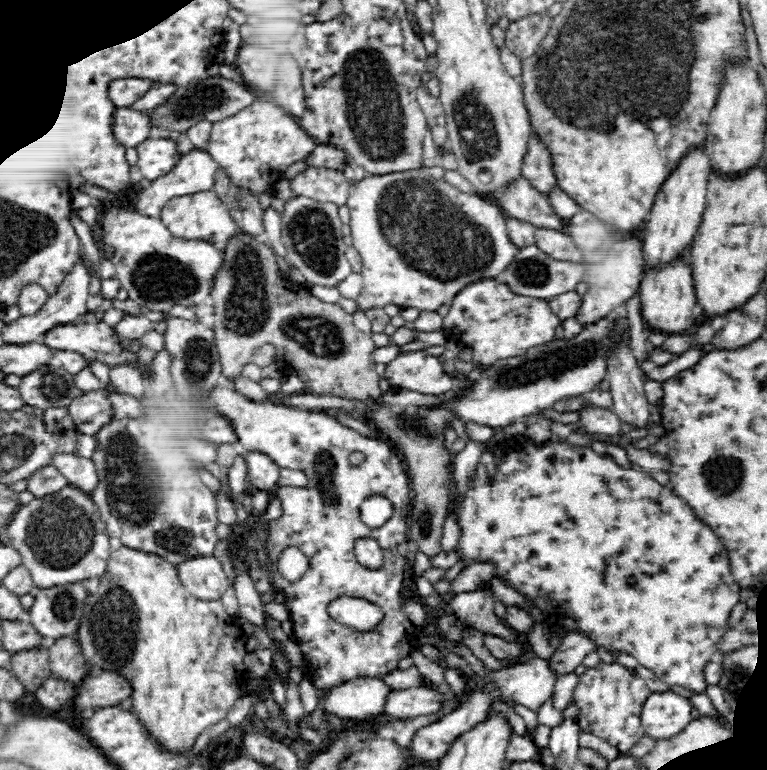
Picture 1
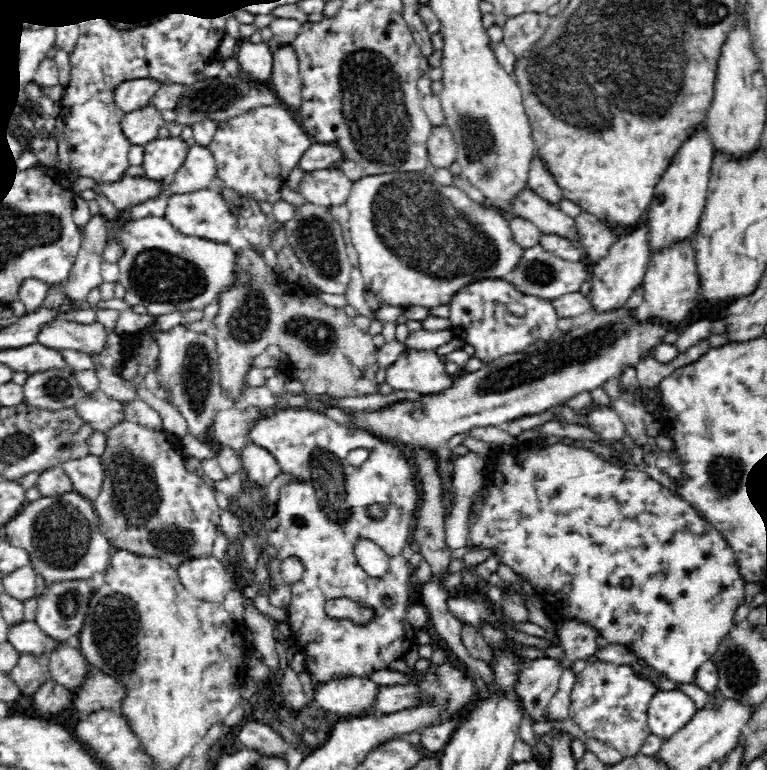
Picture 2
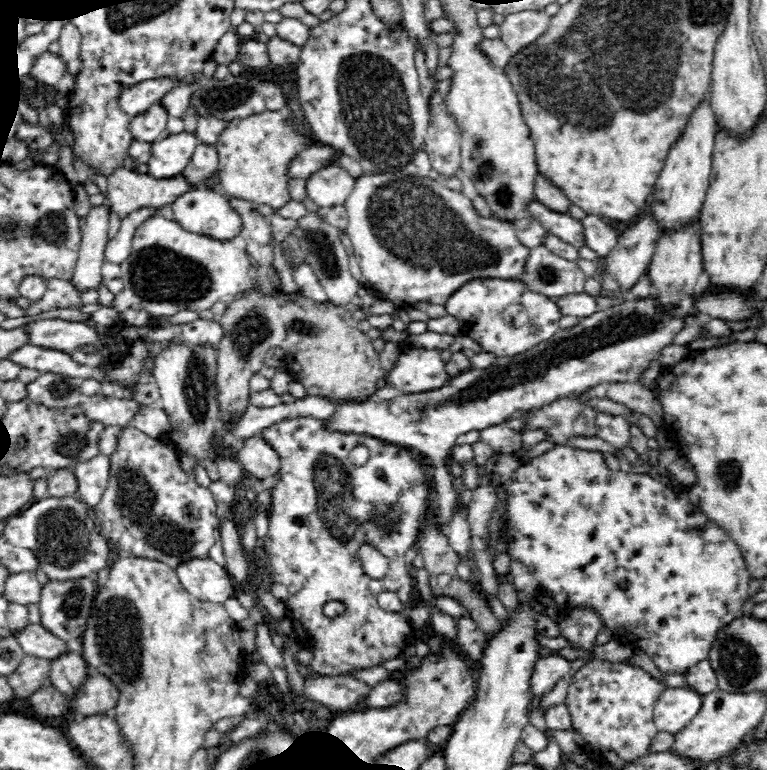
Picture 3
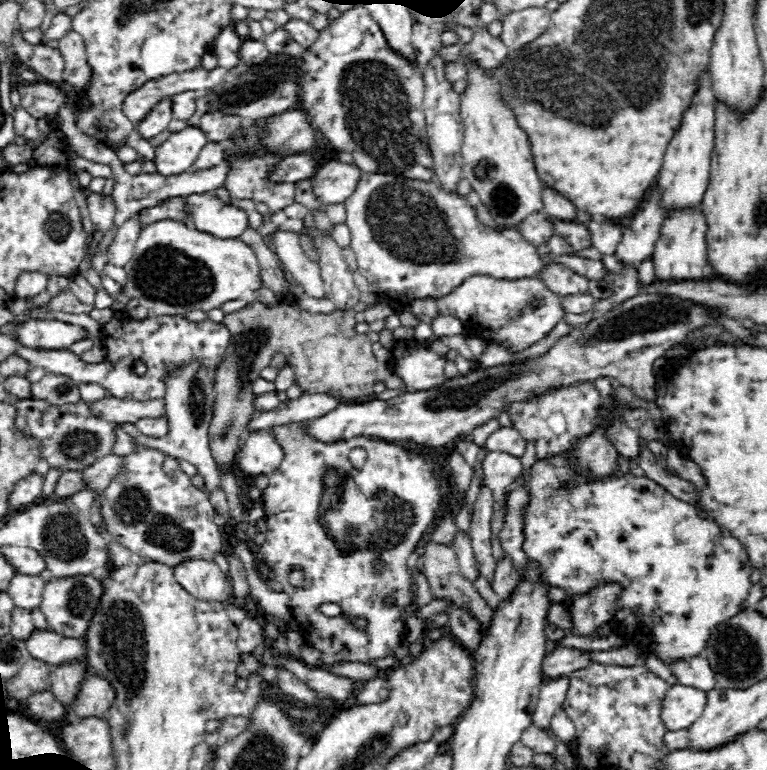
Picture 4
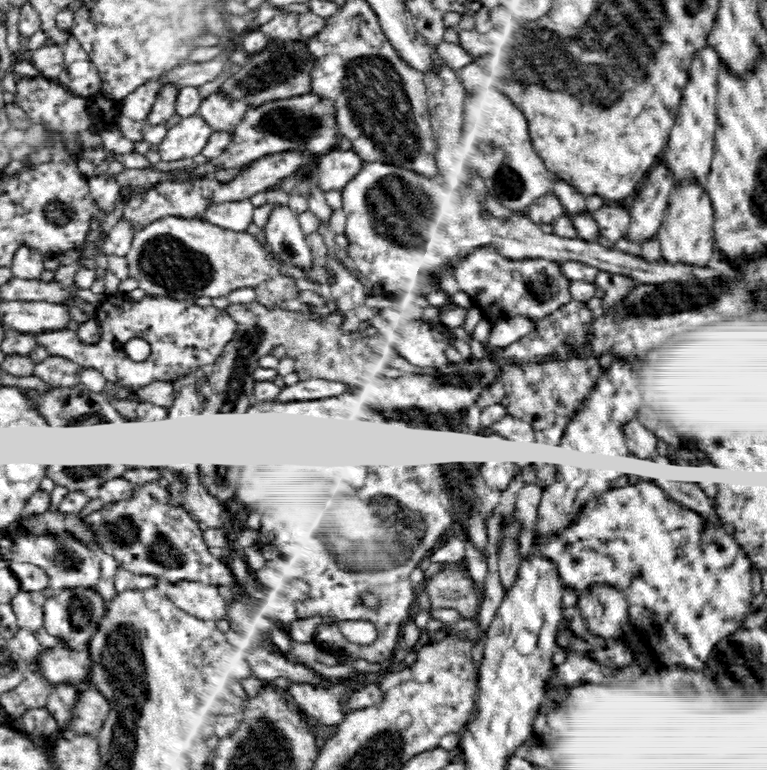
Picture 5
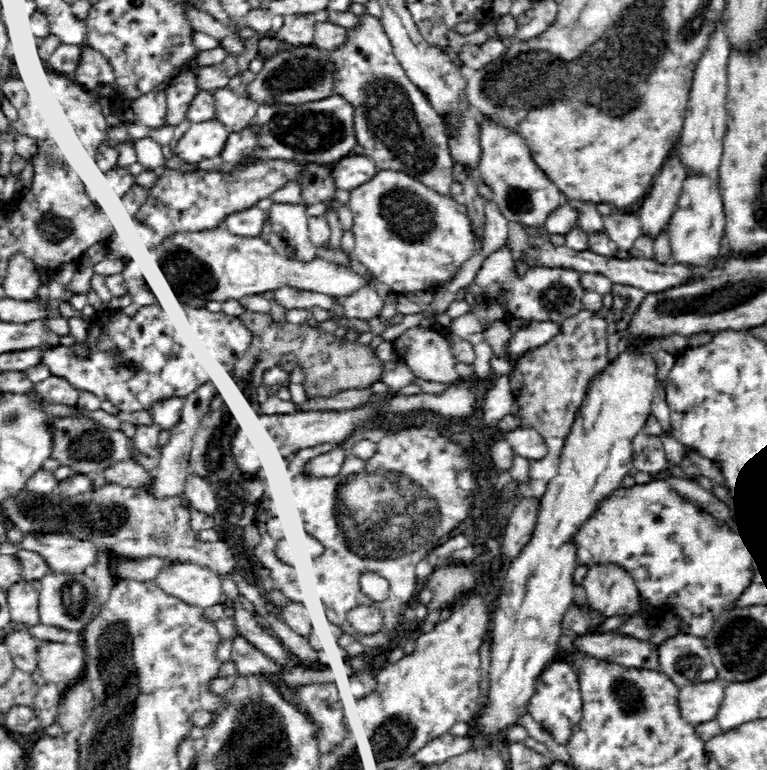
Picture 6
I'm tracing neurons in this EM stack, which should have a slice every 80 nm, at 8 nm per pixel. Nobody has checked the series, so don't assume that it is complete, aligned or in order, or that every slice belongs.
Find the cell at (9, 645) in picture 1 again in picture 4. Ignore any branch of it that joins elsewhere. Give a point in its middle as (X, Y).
(45, 645)

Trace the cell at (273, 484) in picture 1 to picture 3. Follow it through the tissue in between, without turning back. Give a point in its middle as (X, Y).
(258, 458)

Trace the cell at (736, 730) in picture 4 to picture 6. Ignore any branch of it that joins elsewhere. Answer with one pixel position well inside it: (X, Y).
(741, 702)

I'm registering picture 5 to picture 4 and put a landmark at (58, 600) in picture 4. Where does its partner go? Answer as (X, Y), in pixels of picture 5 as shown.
(55, 615)

